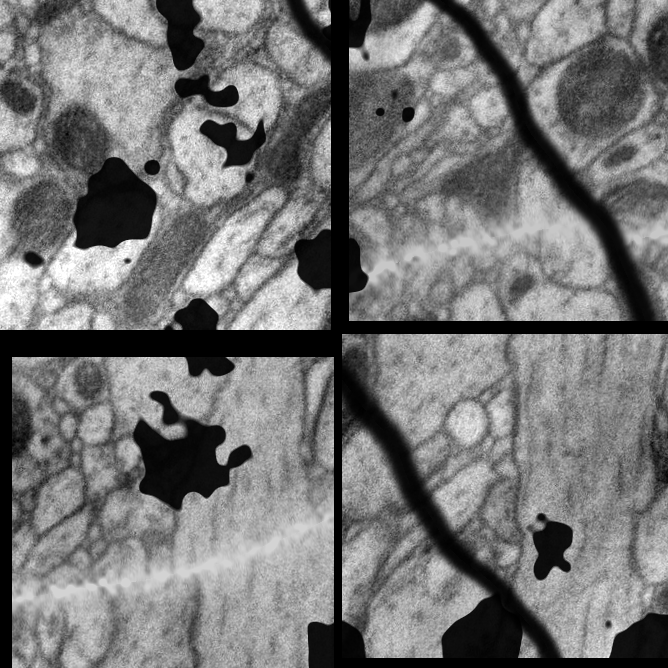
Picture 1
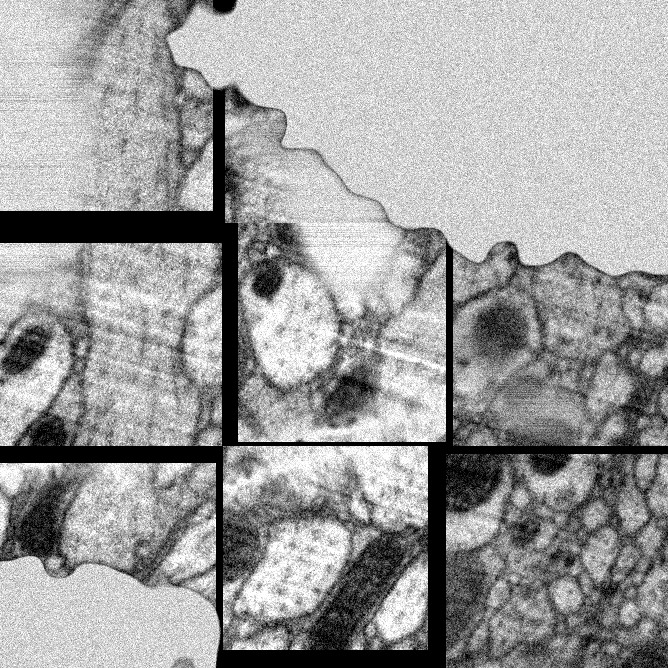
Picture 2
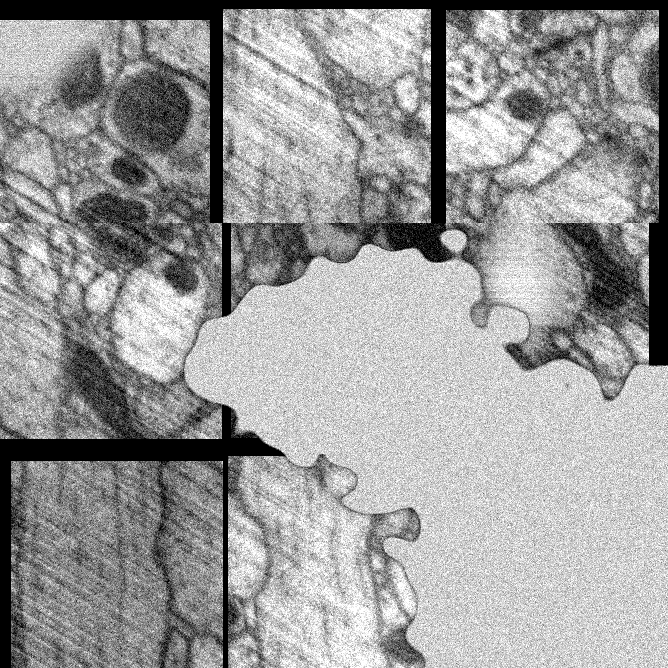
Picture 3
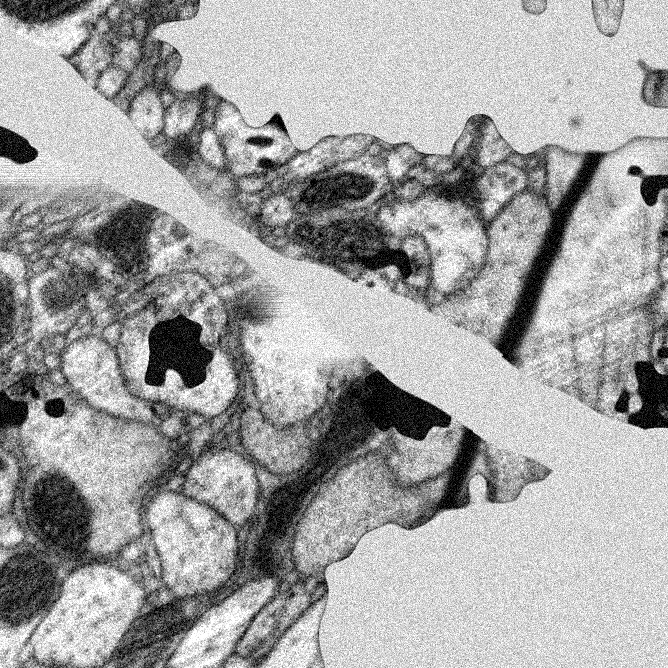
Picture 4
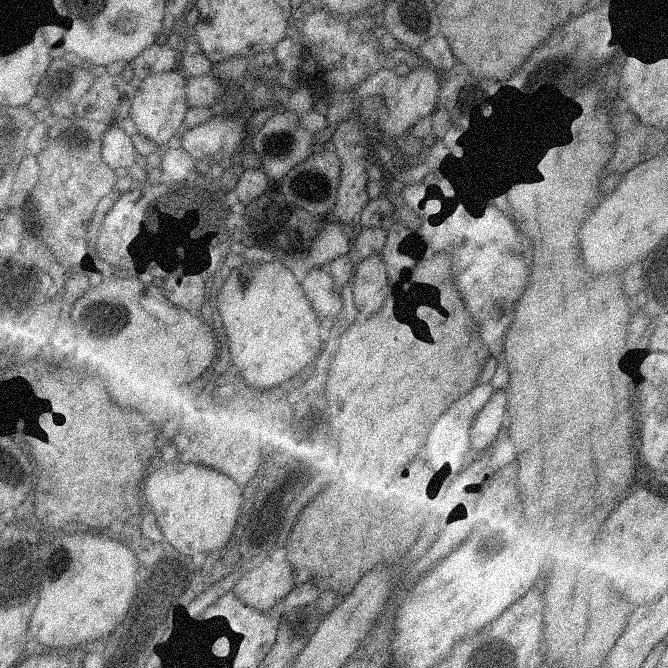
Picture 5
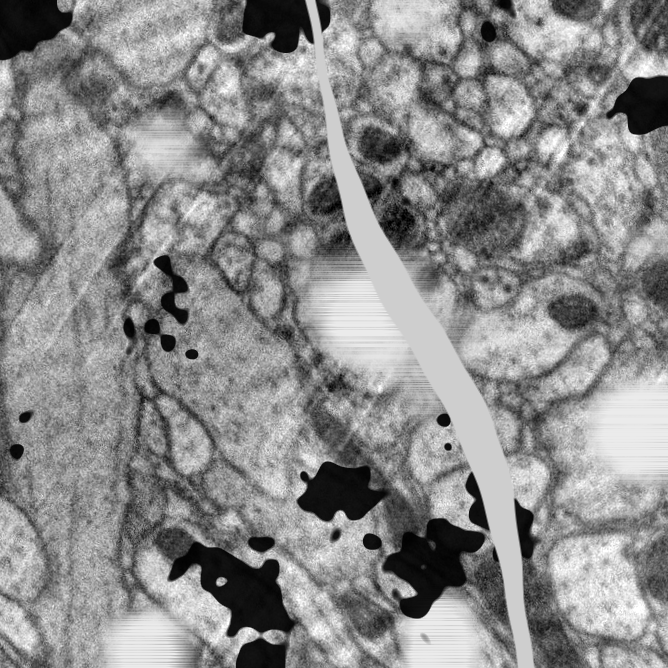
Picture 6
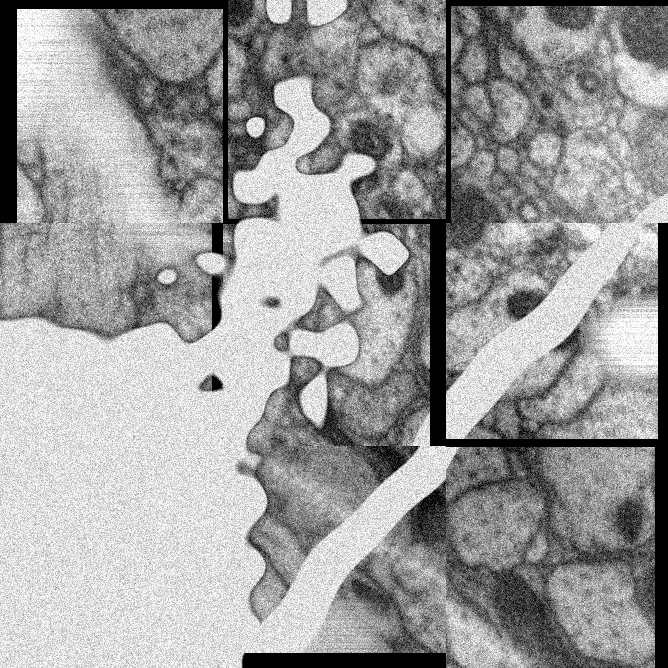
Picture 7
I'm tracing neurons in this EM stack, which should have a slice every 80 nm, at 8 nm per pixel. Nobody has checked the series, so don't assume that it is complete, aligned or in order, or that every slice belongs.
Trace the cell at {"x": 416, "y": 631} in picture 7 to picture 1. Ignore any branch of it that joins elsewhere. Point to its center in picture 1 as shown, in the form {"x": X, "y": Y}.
{"x": 258, "y": 270}

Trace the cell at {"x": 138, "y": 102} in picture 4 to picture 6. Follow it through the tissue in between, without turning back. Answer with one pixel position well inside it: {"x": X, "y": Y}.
{"x": 551, "y": 146}

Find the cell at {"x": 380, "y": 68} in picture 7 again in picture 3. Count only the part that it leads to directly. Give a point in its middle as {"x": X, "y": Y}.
{"x": 166, "y": 120}

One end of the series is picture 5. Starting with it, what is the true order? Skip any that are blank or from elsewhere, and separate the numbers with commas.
5, 6, 7, 2, 3, 1, 4

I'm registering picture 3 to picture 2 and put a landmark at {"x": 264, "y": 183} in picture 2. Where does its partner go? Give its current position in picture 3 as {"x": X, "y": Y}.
{"x": 610, "y": 175}

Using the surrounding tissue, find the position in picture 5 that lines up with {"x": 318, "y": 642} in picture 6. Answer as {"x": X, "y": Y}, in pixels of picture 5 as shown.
{"x": 353, "y": 644}

